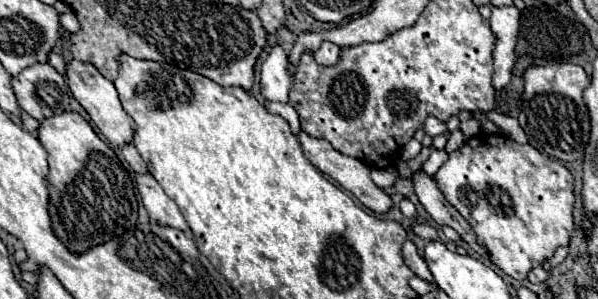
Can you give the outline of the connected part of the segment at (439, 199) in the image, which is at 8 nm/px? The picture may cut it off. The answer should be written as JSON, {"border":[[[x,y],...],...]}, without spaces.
{"border":[[[415,170],[411,182],[413,182],[419,202],[423,204],[423,208],[429,212],[429,216],[439,226],[451,226],[481,258],[489,258],[487,250],[477,242],[477,236],[473,234],[473,228],[467,224],[467,220],[463,220],[463,216],[459,216],[459,212],[455,208],[451,208],[451,204],[447,204],[445,196],[443,196],[443,192],[439,192],[439,186],[435,184],[433,176],[429,176],[423,170]]]}

